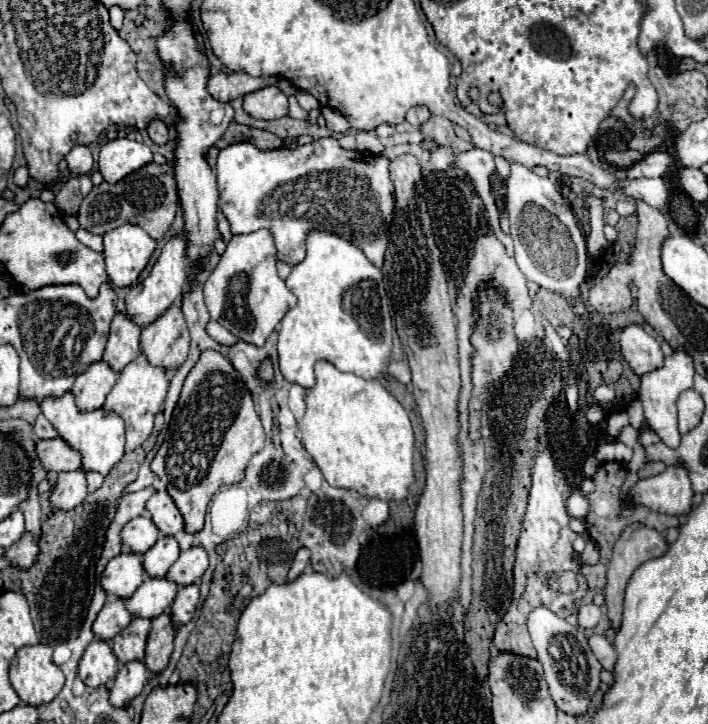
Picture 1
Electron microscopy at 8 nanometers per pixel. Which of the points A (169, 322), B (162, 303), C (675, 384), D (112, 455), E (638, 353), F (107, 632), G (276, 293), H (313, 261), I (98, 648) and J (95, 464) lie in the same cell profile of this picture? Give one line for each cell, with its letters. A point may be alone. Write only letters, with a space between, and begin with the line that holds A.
A
B
C
D J
E
F
G
H
I

